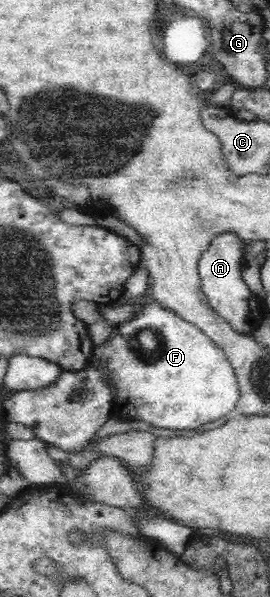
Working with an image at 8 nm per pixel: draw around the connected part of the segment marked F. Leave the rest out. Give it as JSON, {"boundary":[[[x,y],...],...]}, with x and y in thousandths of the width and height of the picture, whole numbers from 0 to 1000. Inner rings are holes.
{"boundary":[[[559,496],[541,497],[511,511],[504,526],[481,536],[467,536],[441,549],[437,559],[426,564],[400,566],[389,573],[370,578],[352,580],[344,585],[344,596],[337,605],[352,608],[356,615],[367,618],[385,618],[400,625],[400,638],[407,638],[411,650],[419,652],[419,680],[411,688],[411,698],[419,702],[444,702],[456,705],[533,705],[533,709],[552,709],[570,715],[600,715],[600,719],[733,719],[756,709],[785,709],[785,705],[807,705],[822,698],[856,698],[844,695],[852,688],[867,688],[874,682],[874,673],[889,665],[885,645],[878,640],[878,631],[870,630],[870,620],[848,606],[844,596],[807,581],[759,558],[748,558],[744,551],[733,551],[722,544],[681,538],[670,531],[659,531],[637,519],[615,518],[589,511],[578,503],[563,501]],[[526,551],[556,551],[578,563],[578,571],[570,578],[526,578],[511,570],[511,558]]]}

